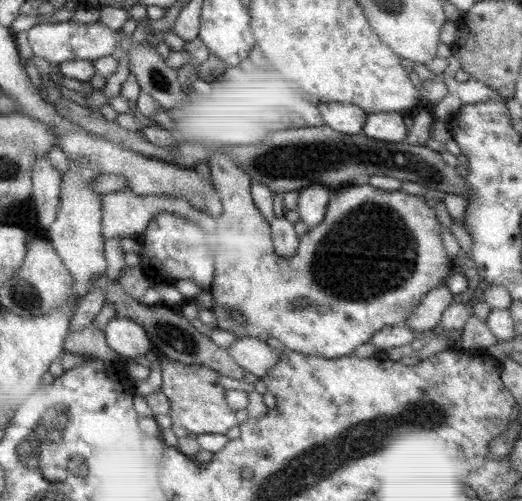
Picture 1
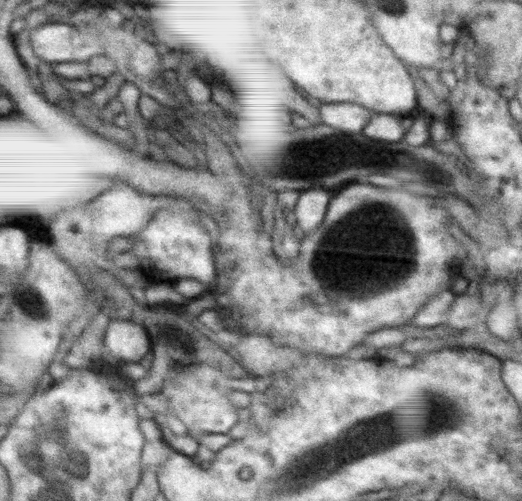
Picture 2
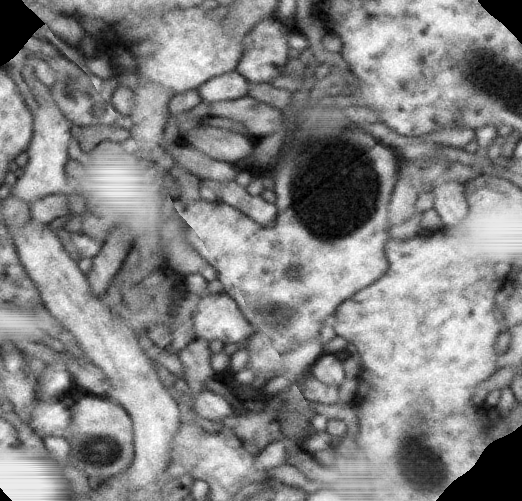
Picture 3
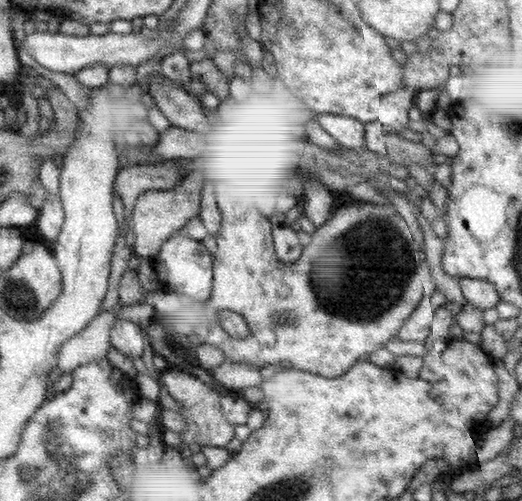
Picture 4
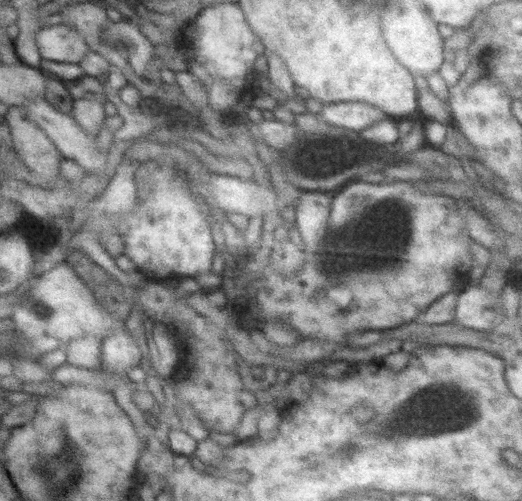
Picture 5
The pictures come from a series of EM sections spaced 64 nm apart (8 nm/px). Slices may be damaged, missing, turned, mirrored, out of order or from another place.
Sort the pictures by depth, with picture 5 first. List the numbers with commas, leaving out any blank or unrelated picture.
5, 2, 1, 4, 3

